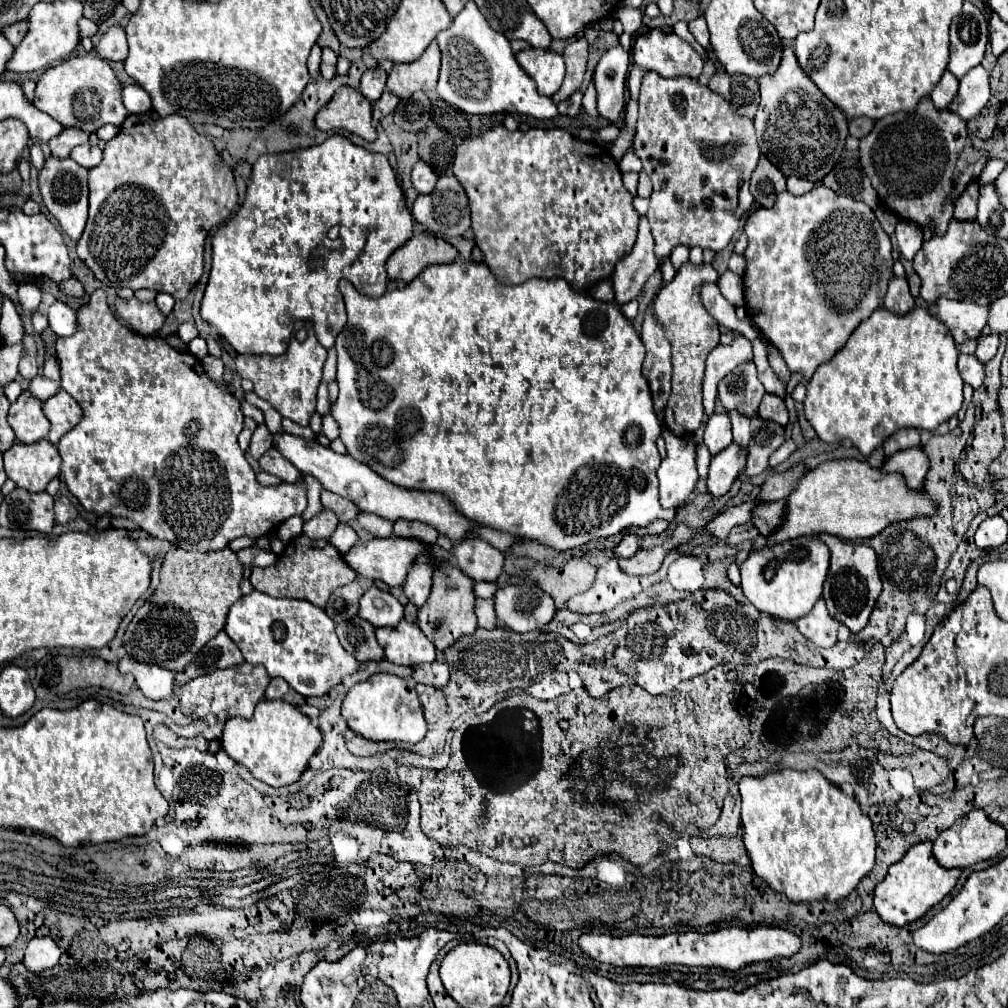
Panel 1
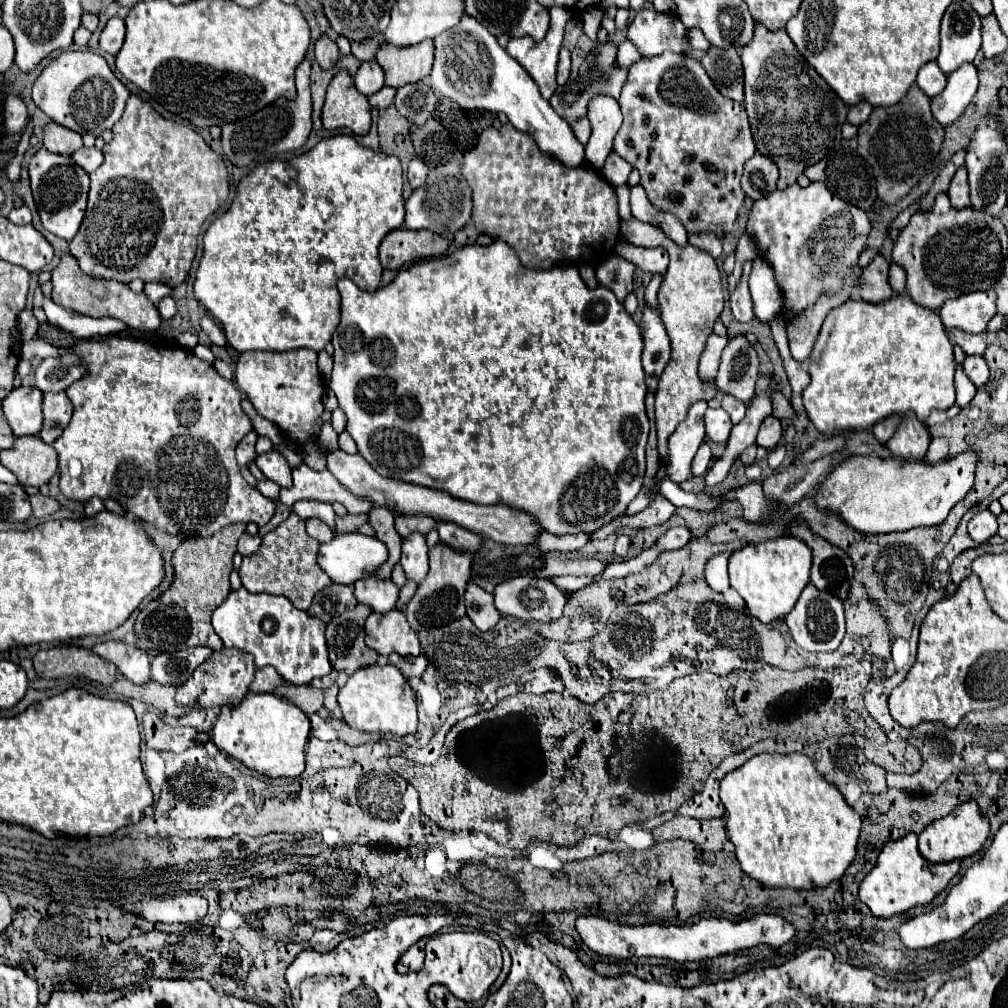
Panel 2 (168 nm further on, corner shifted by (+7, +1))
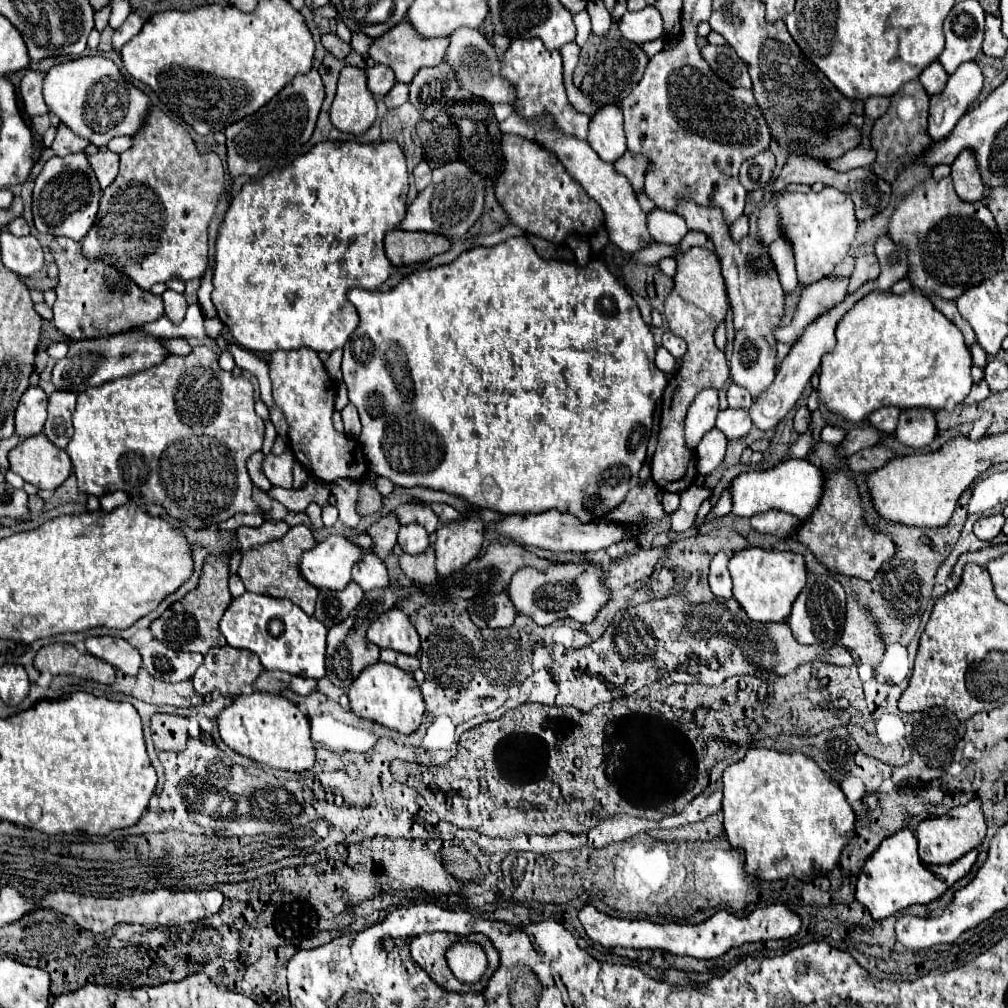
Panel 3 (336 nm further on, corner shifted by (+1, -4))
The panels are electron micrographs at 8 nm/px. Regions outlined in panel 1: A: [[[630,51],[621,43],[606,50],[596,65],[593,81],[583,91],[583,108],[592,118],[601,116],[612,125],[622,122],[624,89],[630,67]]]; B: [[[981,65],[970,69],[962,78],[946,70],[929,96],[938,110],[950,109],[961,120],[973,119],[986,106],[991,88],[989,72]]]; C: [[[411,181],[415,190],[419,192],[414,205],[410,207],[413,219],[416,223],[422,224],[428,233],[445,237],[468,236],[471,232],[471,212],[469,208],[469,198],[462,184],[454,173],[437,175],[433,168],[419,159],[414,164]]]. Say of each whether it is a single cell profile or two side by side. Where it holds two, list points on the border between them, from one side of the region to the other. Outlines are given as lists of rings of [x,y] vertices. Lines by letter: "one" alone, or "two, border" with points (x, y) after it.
A: two, border (593, 81), (596, 93), (596, 108), (599, 115)
B: two, border (959, 78), (957, 91), (949, 102), (948, 108)
C: two, border (439, 175), (431, 191), (419, 195)

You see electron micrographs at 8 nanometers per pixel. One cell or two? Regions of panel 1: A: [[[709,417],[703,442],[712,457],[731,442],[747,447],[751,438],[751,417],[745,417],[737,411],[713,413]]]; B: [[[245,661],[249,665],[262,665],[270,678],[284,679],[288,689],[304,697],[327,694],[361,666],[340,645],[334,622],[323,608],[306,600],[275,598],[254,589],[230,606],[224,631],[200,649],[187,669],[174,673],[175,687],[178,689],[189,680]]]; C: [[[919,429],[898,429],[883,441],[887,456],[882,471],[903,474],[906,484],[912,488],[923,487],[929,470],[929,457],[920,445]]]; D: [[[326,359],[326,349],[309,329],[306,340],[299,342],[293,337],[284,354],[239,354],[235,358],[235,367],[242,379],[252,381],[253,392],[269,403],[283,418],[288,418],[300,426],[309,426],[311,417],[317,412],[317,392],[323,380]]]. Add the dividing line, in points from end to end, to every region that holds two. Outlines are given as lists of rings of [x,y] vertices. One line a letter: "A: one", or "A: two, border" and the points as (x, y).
A: two, border (727, 412), (730, 427), (733, 441)
B: two, border (222, 631), (235, 644), (244, 661)
C: two, border (919, 445), (900, 449), (887, 457)
D: one

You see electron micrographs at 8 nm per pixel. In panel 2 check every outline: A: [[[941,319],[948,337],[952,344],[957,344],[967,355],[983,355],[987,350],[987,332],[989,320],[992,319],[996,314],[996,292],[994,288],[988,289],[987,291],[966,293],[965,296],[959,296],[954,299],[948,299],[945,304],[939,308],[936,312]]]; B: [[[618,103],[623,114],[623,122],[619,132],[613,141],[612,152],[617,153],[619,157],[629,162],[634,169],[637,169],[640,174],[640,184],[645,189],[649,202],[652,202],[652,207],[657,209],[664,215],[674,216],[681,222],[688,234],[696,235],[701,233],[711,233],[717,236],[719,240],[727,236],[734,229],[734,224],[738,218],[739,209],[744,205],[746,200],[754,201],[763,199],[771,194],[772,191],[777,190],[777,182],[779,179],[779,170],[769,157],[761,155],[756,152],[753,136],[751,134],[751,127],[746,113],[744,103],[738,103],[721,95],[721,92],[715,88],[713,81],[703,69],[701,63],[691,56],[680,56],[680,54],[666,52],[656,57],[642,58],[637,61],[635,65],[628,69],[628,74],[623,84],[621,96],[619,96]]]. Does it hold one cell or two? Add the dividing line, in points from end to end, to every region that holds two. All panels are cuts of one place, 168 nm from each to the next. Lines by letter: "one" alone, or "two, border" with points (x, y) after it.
A: two, border (947, 331), (958, 328), (965, 332), (984, 332)
B: two, border (755, 151), (744, 163), (739, 180), (740, 188), (747, 199)

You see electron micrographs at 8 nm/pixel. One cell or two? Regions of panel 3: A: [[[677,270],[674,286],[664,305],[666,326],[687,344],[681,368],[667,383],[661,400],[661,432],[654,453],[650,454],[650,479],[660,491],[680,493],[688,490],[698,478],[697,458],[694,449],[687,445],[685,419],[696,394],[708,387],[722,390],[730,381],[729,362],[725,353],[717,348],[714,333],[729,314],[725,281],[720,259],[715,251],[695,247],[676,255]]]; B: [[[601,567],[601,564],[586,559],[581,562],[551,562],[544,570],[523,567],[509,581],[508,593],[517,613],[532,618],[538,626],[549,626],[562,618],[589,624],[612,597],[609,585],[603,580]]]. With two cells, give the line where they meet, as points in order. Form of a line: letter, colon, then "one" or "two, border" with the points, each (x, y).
A: one
B: one

